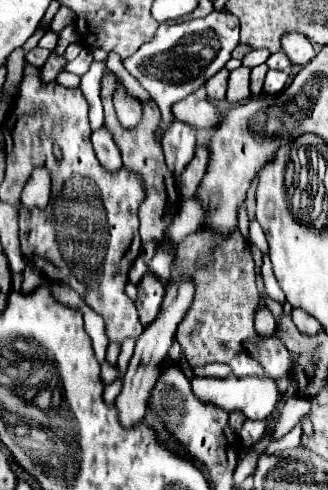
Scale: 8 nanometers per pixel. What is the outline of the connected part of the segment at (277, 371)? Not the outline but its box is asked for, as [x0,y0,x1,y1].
[244,336,294,408]

